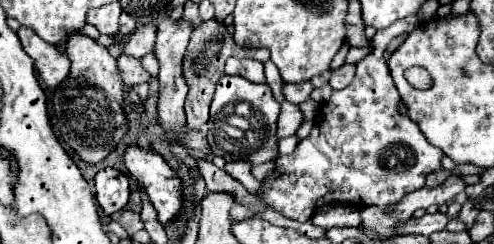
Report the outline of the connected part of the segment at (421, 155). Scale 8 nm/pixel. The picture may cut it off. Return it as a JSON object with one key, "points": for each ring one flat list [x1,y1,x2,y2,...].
{"points":[[408,16,394,22,386,30,376,32,374,52,356,64,356,74,350,85,342,90,336,90,330,96,330,100,322,106,316,126,312,128,308,138,300,140,300,144,292,154,279,155,275,161,274,172,260,182,258,196,268,208,296,222,308,222,312,220,318,208,332,202,350,202,352,206,378,206,382,210,390,210,406,194,420,190,424,186,428,172,440,166,442,152,424,138,420,128,408,116,402,116,398,112,400,94,392,82,388,64,384,62,384,56,382,56,386,50,386,44,392,38,406,34,408,30,414,30,418,24,420,24,418,16]]}

